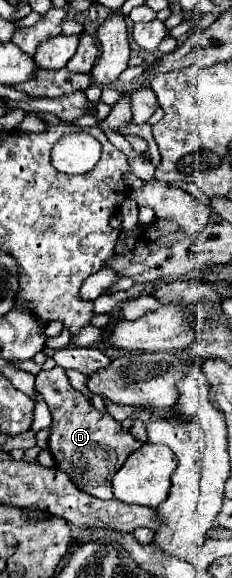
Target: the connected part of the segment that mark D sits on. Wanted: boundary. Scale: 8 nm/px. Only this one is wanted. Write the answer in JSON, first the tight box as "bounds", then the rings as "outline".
{"bounds":[36,366,142,500],"outline":[[[54,366],[52,370],[42,370],[36,376],[36,390],[42,394],[52,414],[48,448],[58,468],[64,470],[82,492],[100,500],[112,498],[112,476],[142,444],[130,432],[124,432],[120,424],[106,412],[96,410],[86,396],[74,390],[66,378],[64,368]]]}

